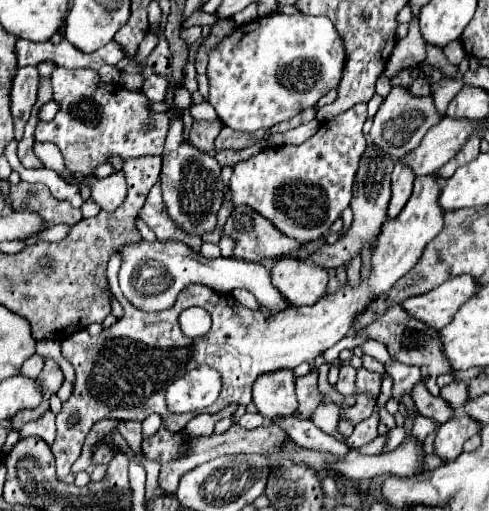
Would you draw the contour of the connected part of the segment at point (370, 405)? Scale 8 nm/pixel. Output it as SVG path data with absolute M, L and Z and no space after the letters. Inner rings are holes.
M360 367L356 373L356 403L350 407L340 407L340 419L350 421L354 425L368 419L374 411L376 397L380 393L380 381L382 377L378 373Z

